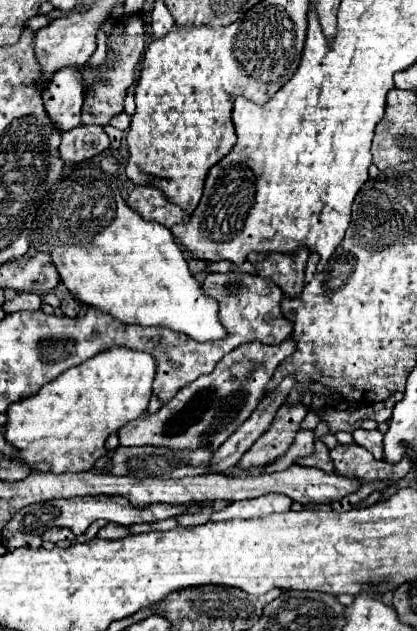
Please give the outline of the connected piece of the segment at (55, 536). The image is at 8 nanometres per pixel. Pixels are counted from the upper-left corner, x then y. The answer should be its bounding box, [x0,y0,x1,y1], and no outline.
[43,528,75,542]

